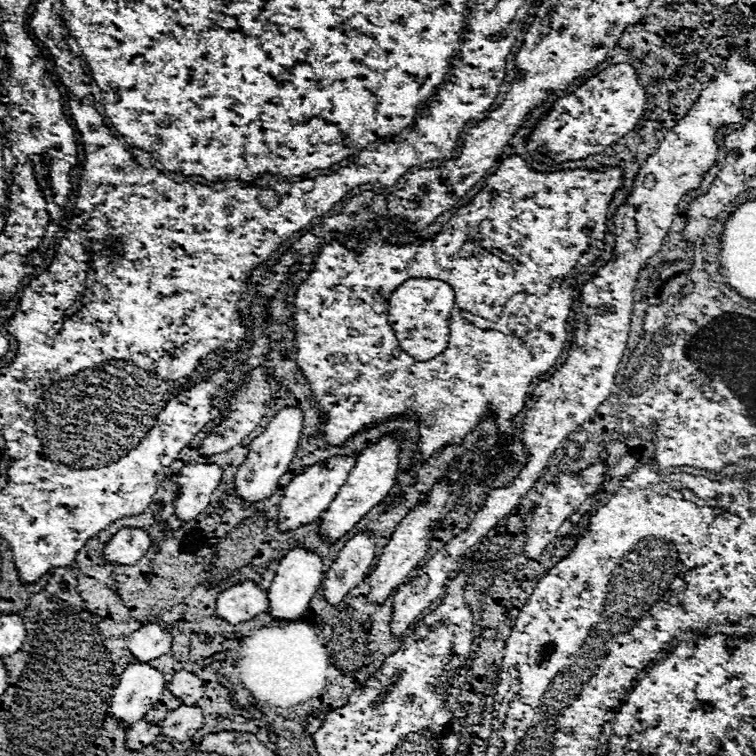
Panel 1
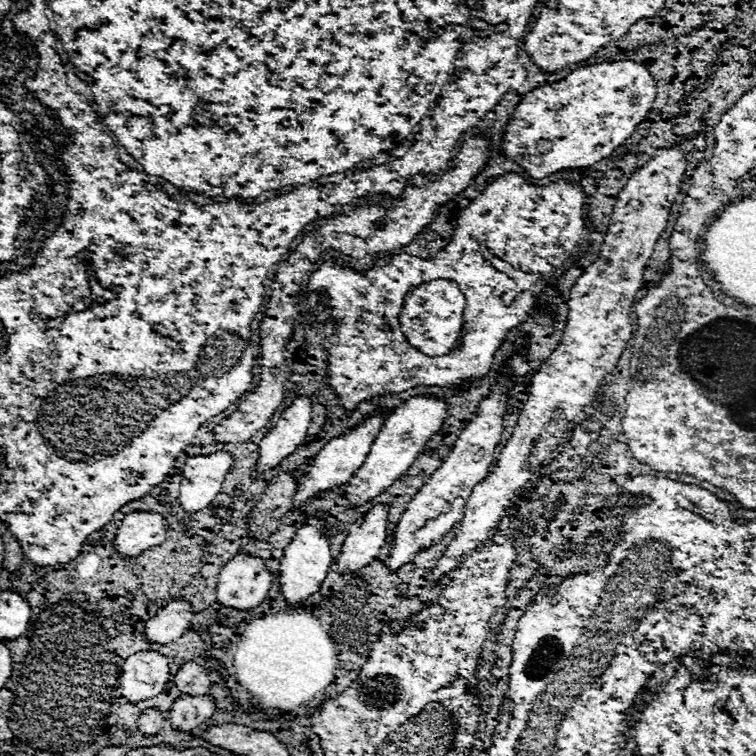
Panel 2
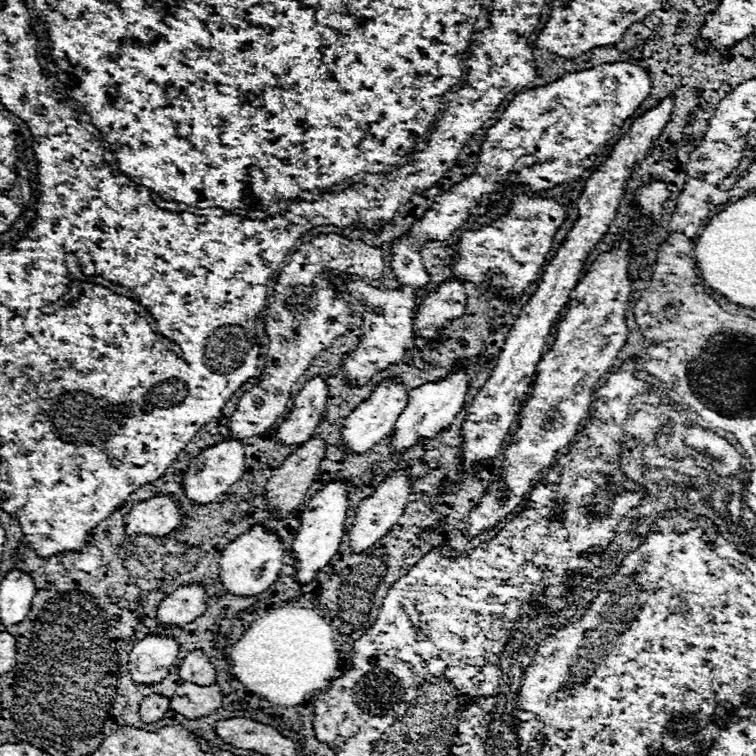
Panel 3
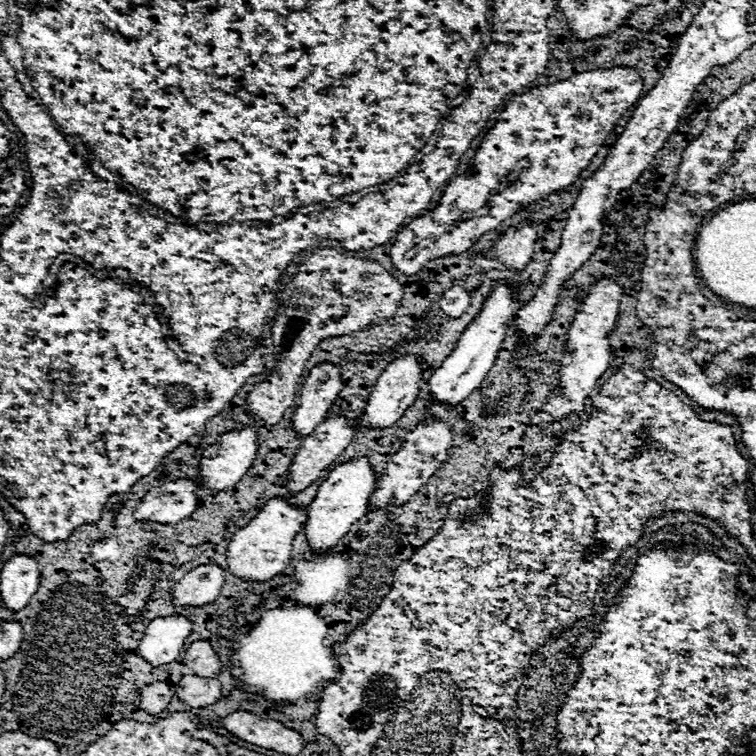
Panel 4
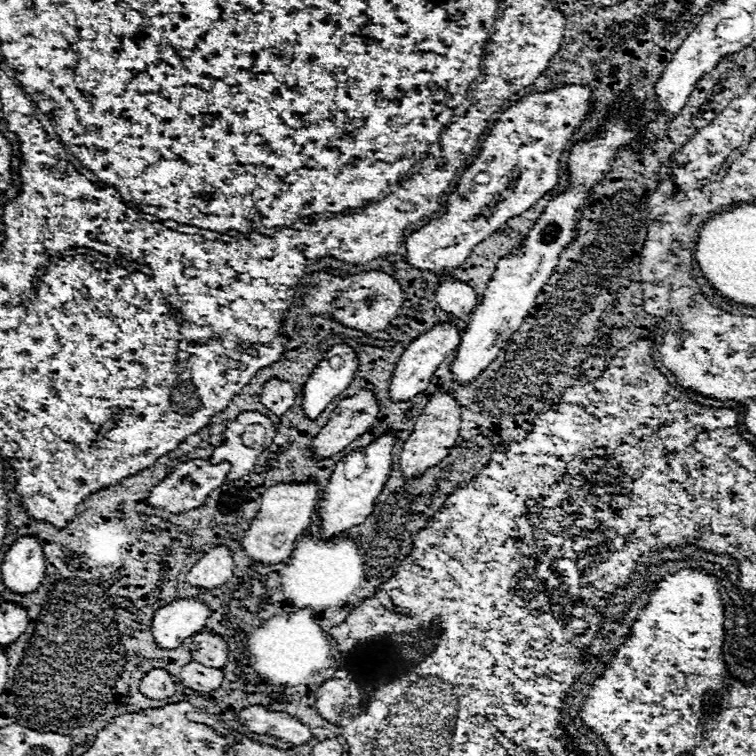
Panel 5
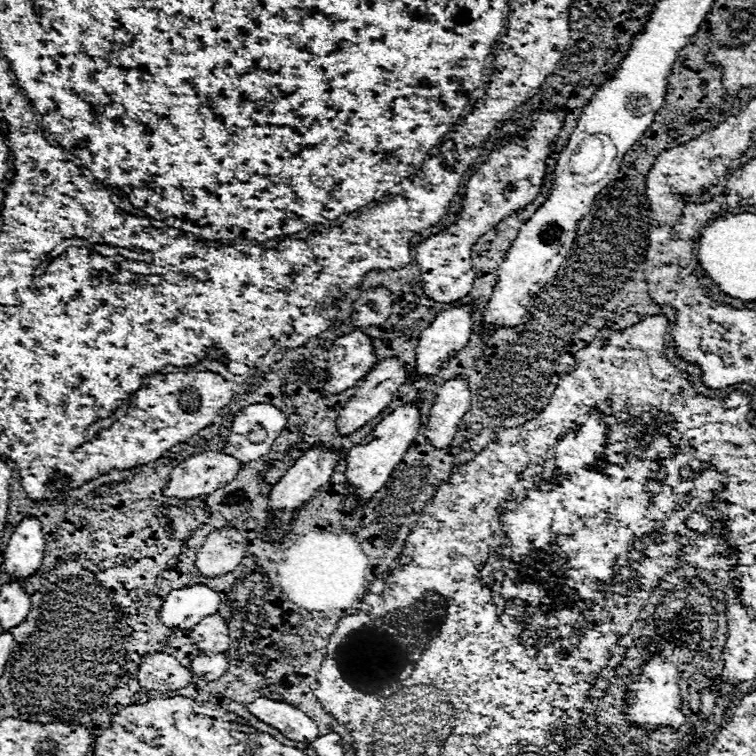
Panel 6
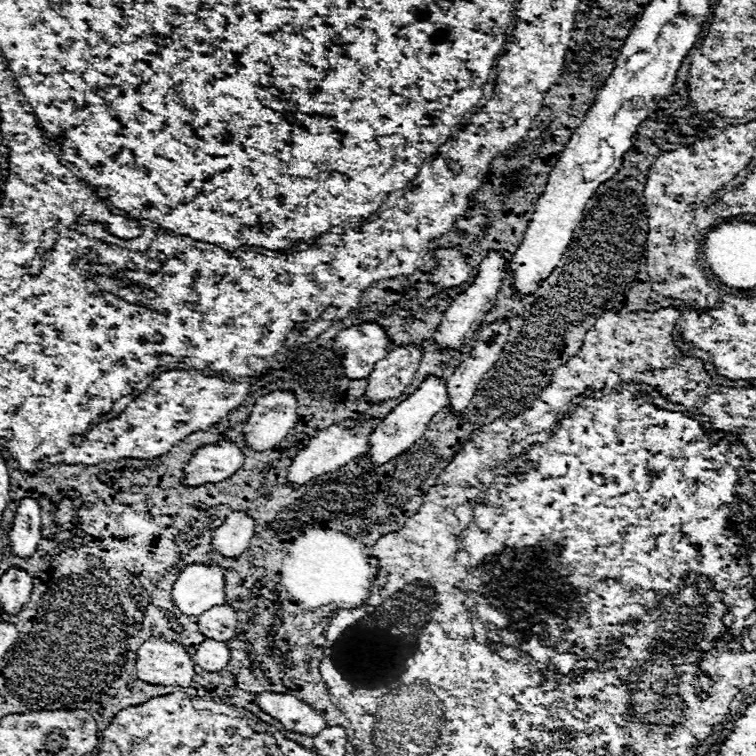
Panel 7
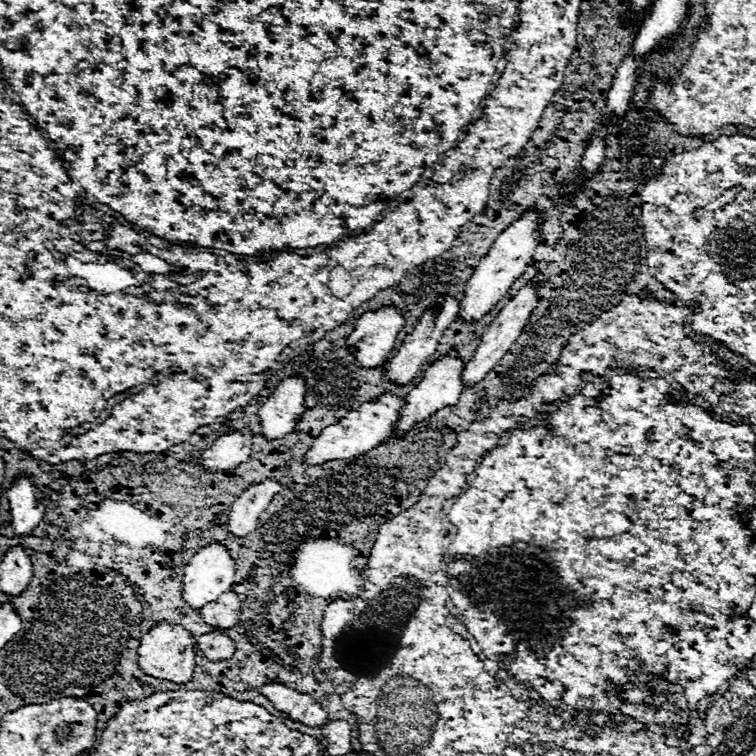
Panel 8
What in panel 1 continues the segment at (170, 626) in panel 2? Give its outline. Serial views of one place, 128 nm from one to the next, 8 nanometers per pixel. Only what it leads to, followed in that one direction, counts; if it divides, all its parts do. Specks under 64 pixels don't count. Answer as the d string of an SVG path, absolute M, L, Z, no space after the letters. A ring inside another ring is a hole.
M144 624L128 640L128 648L134 654L134 660L150 662L162 654L168 654L172 648L172 634L160 624Z

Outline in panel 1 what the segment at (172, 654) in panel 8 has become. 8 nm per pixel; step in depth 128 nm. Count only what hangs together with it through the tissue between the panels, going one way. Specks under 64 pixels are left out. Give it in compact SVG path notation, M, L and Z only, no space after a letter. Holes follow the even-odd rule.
M138 720L134 722L134 726L128 730L128 746L132 750L140 750L148 744L152 744L156 740L156 736L160 736L160 726L154 722L146 722L146 720Z

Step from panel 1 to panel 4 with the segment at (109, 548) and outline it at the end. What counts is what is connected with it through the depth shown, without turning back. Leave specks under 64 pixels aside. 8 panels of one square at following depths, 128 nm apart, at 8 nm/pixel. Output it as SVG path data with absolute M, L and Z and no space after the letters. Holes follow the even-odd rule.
M178 478L160 486L152 486L140 500L134 516L136 520L176 524L182 518L188 518L200 504L200 488L202 484L198 478Z

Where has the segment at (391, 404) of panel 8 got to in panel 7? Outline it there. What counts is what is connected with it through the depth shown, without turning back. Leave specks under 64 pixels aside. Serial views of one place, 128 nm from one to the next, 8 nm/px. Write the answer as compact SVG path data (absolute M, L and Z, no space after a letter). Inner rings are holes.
M356 414L354 418L346 418L344 422L340 424L334 424L326 430L320 430L306 448L302 448L294 460L292 460L292 466L290 466L290 472L288 472L288 480L292 484L304 484L308 480L312 480L314 476L320 476L320 474L326 474L326 472L334 472L338 470L340 466L348 464L350 460L362 456L368 452L370 448L370 436L372 432L378 428L380 420L378 418L370 418L366 414Z

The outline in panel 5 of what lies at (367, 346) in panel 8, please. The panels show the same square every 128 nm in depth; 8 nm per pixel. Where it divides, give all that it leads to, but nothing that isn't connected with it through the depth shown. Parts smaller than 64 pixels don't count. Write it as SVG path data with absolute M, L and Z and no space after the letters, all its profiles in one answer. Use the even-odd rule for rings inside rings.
M334 344L328 350L328 356L320 360L320 364L314 368L310 378L304 384L304 412L308 418L318 416L330 400L334 400L342 390L350 386L354 380L354 374L358 370L358 356L352 346L348 344ZM328 356L342 356L342 366L332 368L328 362Z

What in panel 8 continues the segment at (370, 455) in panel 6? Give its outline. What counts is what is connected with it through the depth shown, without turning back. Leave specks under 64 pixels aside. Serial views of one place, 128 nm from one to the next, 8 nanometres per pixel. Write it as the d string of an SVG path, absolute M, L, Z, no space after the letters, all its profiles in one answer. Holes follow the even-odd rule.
M450 350L448 354L444 354L440 360L436 360L434 364L428 366L428 370L424 372L424 378L420 384L416 384L416 388L406 396L406 406L402 408L400 412L400 420L394 428L394 432L398 430L410 430L412 424L416 422L422 422L426 420L432 412L436 412L438 408L444 408L444 406L454 406L462 394L462 372L466 368L466 362L458 358L456 350Z

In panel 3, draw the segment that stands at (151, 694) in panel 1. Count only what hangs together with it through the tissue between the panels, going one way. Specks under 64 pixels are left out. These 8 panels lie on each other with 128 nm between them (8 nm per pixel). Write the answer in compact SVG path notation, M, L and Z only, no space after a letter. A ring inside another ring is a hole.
M148 634L138 644L134 644L130 654L130 672L132 678L138 682L154 684L160 682L168 668L178 660L180 644L172 636L160 636L160 634Z

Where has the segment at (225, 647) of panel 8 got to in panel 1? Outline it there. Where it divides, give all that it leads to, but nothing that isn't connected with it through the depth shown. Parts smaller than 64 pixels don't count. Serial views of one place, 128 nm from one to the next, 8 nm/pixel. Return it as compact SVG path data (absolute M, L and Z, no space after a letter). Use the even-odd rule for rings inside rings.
M180 704L176 710L172 710L162 722L162 734L168 738L176 738L178 742L184 742L196 734L204 726L204 714L198 706L186 706Z

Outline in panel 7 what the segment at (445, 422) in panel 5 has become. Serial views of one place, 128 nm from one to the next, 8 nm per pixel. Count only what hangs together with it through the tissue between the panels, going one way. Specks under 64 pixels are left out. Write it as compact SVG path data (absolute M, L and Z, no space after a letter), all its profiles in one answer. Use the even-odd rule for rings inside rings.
M496 320L478 332L474 350L460 366L456 366L454 374L448 378L448 396L452 400L448 408L450 412L458 414L468 408L478 382L498 362L500 352L508 340L508 334L510 326L506 320Z

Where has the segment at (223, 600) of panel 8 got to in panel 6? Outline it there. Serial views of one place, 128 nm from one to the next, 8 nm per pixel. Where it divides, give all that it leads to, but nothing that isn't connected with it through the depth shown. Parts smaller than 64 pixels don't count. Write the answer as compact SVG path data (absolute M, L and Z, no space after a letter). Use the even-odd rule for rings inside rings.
M218 612L198 622L192 630L192 636L194 636L194 644L198 644L198 648L206 654L226 652L230 646L228 624Z

